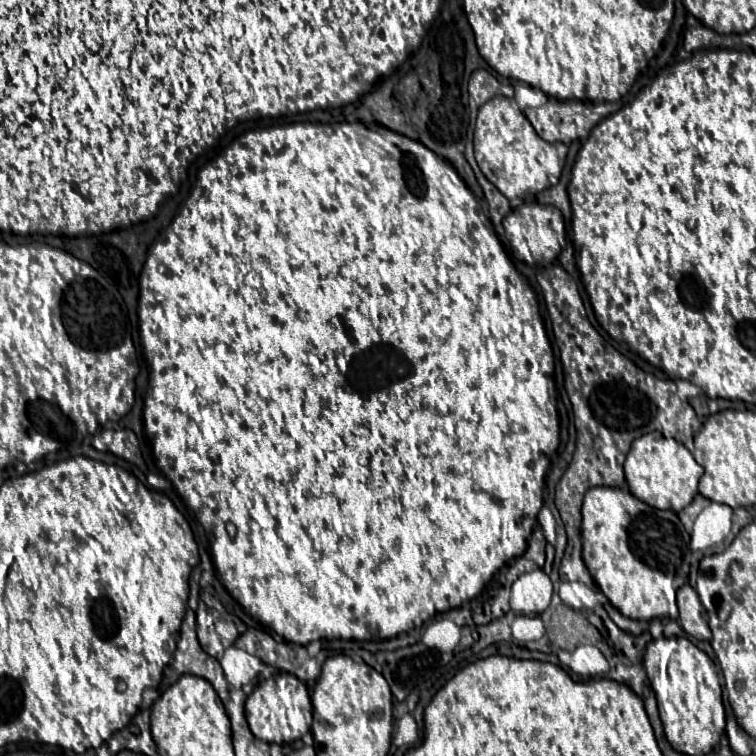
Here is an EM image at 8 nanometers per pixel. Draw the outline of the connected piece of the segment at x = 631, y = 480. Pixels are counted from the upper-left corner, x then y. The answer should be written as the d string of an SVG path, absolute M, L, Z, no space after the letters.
M652 431L636 439L624 461L626 483L640 501L656 509L682 511L698 493L698 479L704 469L694 461L692 453L676 439L666 439L662 433Z

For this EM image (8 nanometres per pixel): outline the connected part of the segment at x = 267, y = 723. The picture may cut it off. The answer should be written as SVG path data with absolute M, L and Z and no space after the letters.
M284 671L262 679L246 699L246 721L252 735L256 735L256 739L260 741L280 745L280 735L286 743L300 739L304 733L310 731L312 725L312 705L306 685L296 675Z

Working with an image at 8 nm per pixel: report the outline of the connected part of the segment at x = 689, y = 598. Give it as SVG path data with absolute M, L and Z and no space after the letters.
M684 585L680 591L676 591L676 599L684 631L696 639L710 639L712 633L708 627L708 615L700 603L698 593L690 585Z

